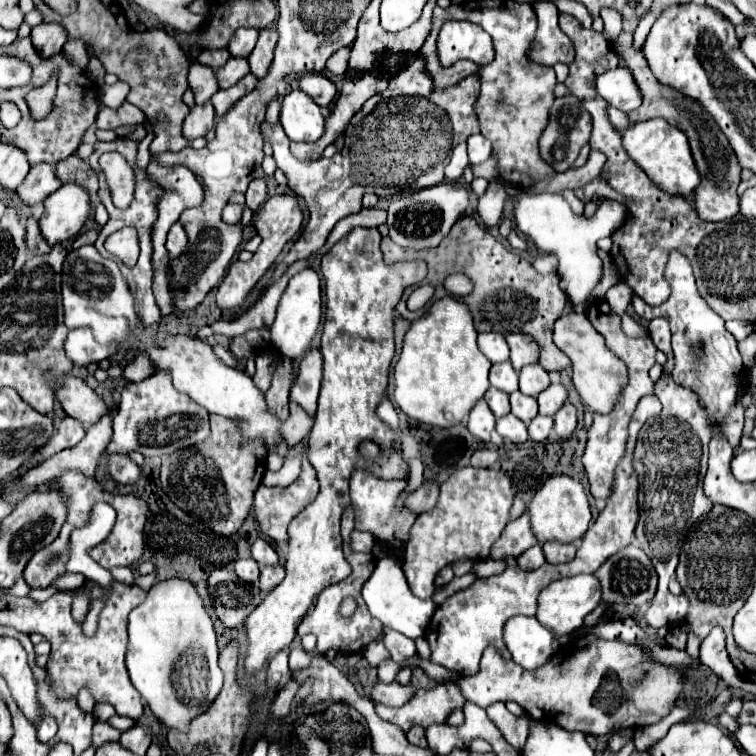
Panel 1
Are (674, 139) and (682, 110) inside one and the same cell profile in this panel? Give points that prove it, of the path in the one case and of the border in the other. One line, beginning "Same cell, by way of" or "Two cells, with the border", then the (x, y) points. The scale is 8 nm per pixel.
Two cells, with the border (631, 123), (664, 118), (670, 126), (675, 126), (687, 136), (694, 162), (701, 178), (700, 185), (694, 192)

